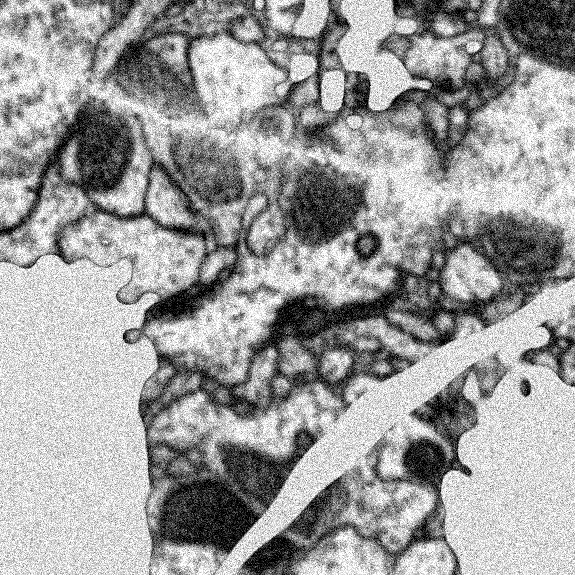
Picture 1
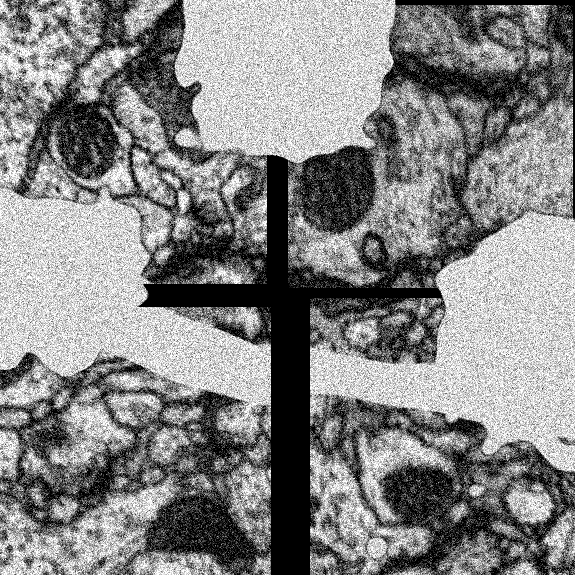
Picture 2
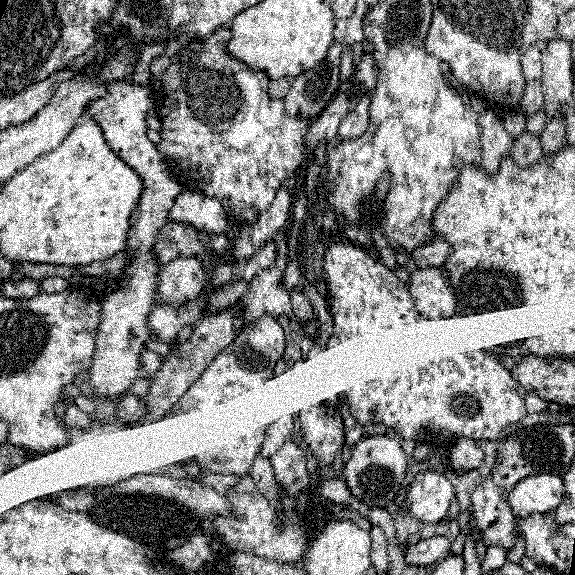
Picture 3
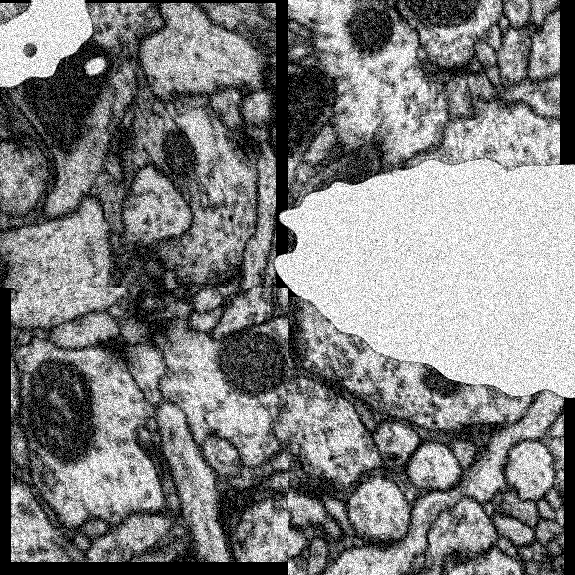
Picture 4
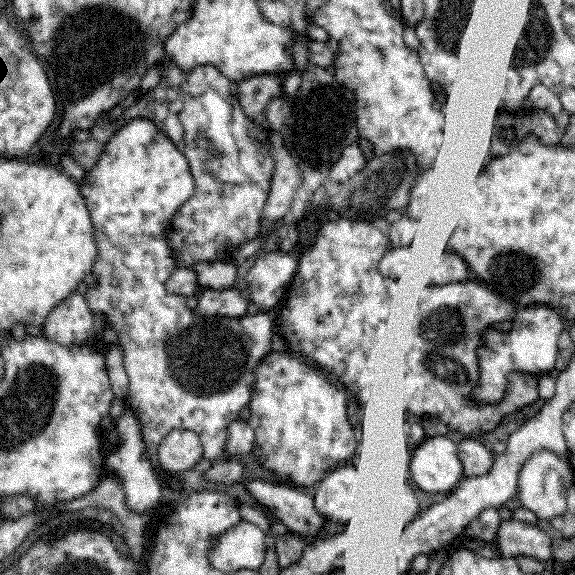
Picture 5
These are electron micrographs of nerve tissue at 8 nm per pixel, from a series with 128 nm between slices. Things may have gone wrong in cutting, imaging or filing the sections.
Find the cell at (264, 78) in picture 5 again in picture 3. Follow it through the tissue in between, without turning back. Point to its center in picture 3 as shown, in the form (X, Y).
(278, 89)

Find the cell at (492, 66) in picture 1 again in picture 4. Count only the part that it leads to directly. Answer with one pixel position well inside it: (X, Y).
(486, 56)

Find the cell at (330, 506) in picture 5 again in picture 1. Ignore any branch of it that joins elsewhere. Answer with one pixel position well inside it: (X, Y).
(427, 566)

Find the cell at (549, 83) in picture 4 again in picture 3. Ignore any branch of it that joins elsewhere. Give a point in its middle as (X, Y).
(526, 150)

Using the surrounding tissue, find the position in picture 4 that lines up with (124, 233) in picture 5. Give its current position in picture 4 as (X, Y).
(136, 268)

